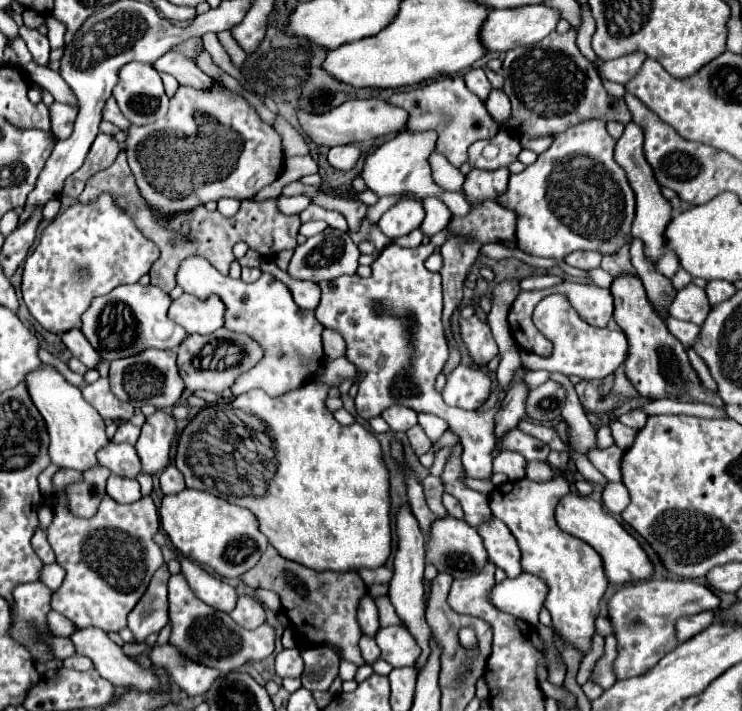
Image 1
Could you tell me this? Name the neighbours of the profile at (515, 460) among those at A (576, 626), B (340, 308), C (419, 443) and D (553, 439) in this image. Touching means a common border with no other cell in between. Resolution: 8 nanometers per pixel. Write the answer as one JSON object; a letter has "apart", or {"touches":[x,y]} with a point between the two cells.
{"A":{"touches":[517,479]},"B":{"touches":[492,465]},"C":"apart","D":"apart"}

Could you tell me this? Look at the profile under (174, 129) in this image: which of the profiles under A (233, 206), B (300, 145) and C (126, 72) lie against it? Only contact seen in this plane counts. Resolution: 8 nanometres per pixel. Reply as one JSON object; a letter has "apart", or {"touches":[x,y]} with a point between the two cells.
{"A":{"touches":[229,197]},"B":{"touches":[281,139]},"C":{"touches":[156,119]}}

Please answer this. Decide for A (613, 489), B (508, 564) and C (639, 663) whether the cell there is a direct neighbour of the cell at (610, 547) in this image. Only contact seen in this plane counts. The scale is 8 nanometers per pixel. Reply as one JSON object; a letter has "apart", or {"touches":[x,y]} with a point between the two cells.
{"A":{"touches":[605,508]},"B":"apart","C":{"touches":[634,581]}}

